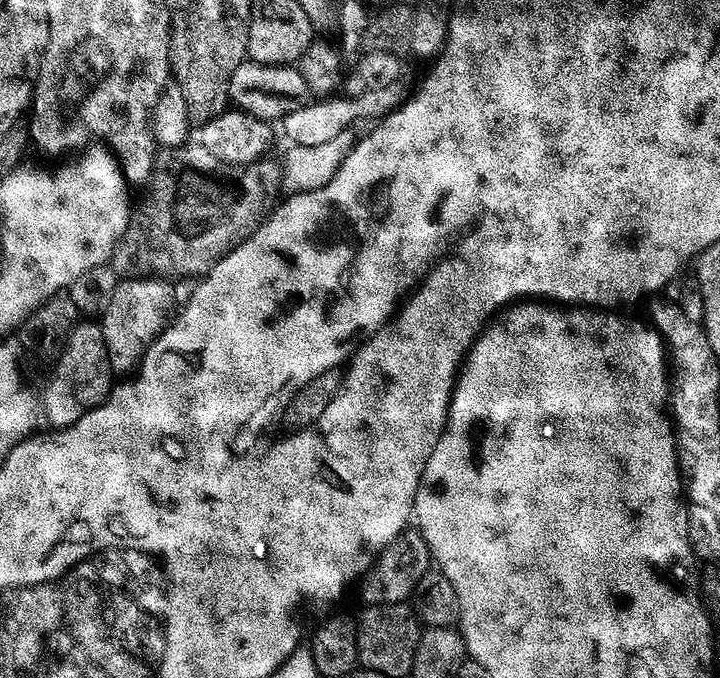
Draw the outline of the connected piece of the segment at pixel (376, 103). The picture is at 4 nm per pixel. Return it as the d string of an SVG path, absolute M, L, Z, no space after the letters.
M402 76L394 82L390 82L387 86L382 86L381 89L368 88L364 94L361 94L356 99L345 98L343 96L336 96L336 98L324 98L321 100L313 101L314 104L302 104L287 115L280 122L280 127L283 128L285 136L289 139L288 142L293 145L316 146L323 142L330 142L335 135L353 127L352 124L358 120L380 120L387 116L404 103L411 95L412 88L408 86L407 77Z

